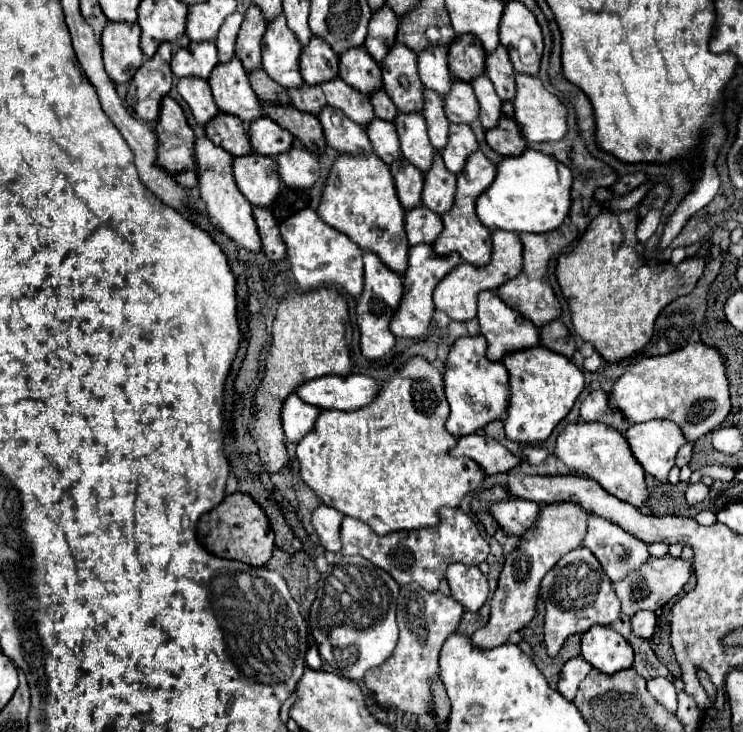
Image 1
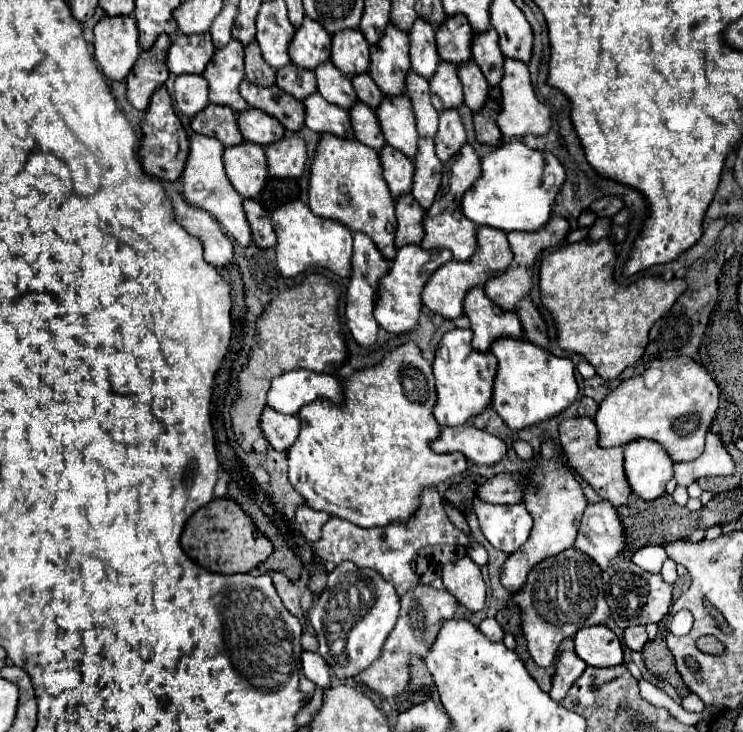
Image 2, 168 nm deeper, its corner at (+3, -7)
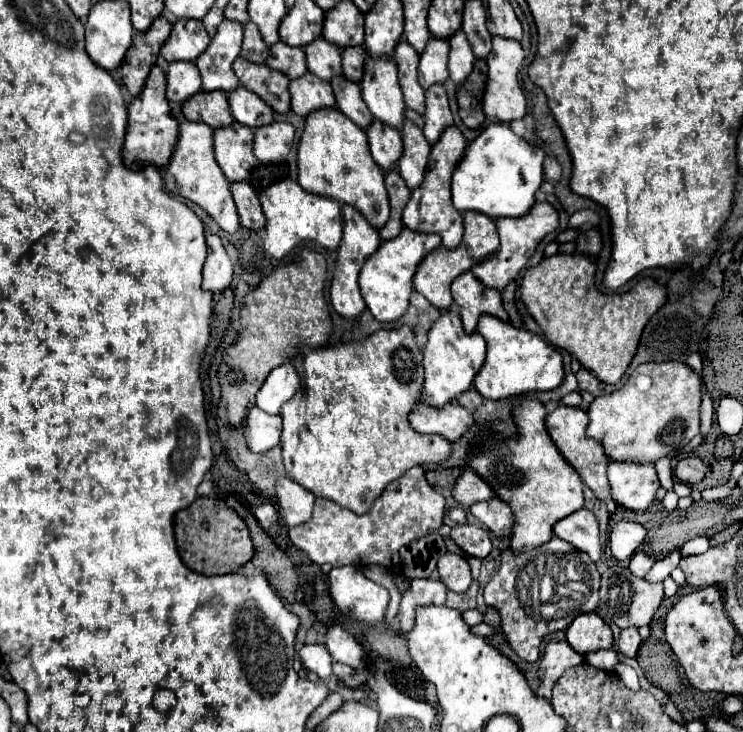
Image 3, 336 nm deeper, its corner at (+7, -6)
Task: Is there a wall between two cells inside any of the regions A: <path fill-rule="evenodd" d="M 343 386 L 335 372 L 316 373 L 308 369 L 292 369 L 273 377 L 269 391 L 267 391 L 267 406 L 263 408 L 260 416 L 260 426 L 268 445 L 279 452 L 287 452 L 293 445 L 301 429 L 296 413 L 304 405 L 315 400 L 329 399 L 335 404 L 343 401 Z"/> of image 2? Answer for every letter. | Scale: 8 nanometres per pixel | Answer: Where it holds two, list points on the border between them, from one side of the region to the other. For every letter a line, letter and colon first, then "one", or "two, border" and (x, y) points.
A: two, border (267, 406), (278, 412), (295, 415)

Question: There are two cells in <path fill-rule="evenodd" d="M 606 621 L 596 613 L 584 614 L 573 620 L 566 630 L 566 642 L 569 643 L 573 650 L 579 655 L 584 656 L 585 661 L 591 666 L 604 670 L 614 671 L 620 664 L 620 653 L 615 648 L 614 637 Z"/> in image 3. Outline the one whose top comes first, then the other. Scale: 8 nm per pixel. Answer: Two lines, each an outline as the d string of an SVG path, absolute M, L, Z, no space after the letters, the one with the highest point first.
M596 613L584 614L573 620L566 630L566 642L579 655L615 648L614 637L606 621Z
M616 648L610 650L598 650L597 652L591 652L586 654L585 661L591 666L604 670L614 671L616 666L620 664L620 653Z

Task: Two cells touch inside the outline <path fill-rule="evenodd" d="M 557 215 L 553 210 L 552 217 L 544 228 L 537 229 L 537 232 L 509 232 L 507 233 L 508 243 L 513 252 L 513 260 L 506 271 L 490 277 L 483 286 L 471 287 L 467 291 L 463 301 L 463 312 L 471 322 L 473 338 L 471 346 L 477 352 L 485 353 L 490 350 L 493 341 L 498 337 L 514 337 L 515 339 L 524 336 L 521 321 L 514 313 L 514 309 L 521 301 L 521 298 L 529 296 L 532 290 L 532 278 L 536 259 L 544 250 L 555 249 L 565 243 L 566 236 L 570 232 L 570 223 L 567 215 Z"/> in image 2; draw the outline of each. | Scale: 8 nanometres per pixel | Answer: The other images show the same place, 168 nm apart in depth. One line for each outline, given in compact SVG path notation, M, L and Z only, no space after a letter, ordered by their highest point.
M553 210L552 217L544 228L537 229L537 232L509 232L507 233L508 243L513 252L513 260L506 271L490 277L482 286L484 293L493 301L493 304L508 311L514 311L521 301L521 298L529 296L532 290L532 278L536 259L544 250L555 249L565 243L566 236L570 232L570 223L567 215L557 215L557 210Z
M477 285L467 291L463 301L463 312L471 322L471 346L477 352L489 351L491 344L498 337L519 339L524 336L521 321L516 313L493 304L482 286Z

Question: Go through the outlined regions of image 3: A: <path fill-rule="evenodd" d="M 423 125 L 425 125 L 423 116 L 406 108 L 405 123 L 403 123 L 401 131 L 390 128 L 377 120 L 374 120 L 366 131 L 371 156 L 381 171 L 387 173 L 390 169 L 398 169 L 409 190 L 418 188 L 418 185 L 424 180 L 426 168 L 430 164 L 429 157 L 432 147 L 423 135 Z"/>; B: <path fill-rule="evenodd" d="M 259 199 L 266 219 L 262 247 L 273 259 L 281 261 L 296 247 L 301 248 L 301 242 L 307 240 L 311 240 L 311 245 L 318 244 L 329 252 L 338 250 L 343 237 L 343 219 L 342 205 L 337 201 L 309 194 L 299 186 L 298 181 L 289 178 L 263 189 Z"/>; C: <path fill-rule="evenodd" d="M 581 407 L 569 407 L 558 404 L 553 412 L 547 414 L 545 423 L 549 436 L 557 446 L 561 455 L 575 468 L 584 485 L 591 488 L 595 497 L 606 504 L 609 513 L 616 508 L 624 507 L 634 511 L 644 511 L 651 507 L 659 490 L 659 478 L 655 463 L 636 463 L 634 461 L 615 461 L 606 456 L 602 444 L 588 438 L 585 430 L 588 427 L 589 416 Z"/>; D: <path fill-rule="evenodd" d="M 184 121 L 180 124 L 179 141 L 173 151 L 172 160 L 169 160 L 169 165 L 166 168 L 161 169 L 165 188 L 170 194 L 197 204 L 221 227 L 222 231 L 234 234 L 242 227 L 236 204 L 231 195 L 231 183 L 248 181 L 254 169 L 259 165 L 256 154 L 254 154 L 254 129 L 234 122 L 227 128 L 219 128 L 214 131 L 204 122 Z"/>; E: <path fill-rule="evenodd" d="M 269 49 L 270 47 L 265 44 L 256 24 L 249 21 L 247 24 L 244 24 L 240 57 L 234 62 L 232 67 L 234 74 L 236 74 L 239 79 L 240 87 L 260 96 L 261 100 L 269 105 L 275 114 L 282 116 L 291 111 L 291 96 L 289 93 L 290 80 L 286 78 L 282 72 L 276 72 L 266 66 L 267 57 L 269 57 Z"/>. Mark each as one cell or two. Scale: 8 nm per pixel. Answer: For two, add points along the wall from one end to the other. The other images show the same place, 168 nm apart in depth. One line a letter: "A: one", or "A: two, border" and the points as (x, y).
A: two, border (400, 131), (402, 152), (397, 164), (398, 168)
B: one
C: two, border (610, 459), (606, 475), (612, 499), (618, 505)
D: two, border (214, 131), (212, 135), (216, 164), (230, 183)
E: two, border (239, 57), (247, 59), (252, 63), (265, 65)

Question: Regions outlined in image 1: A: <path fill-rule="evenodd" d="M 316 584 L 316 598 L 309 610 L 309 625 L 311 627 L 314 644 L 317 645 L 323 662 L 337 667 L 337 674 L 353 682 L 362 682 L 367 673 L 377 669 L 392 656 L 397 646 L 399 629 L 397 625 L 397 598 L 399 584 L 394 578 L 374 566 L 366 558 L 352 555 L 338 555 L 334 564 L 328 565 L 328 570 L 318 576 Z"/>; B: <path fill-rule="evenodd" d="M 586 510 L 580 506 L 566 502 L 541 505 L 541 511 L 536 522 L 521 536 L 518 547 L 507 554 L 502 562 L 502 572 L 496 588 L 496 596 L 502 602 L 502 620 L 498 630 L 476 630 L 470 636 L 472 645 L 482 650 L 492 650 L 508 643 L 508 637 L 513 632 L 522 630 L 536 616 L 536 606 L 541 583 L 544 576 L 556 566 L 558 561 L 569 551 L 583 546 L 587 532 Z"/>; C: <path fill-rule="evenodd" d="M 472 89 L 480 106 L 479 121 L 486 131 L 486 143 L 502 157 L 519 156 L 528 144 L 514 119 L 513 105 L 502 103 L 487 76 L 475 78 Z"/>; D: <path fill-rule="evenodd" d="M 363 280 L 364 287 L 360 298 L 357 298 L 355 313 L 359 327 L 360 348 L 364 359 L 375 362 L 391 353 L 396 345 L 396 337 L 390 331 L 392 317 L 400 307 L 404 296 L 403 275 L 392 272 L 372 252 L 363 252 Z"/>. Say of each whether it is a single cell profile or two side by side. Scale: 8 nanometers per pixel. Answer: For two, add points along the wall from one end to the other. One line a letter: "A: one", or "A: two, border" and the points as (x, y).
A: one
B: one
C: two, border (503, 103), (498, 124), (486, 131)
D: one

